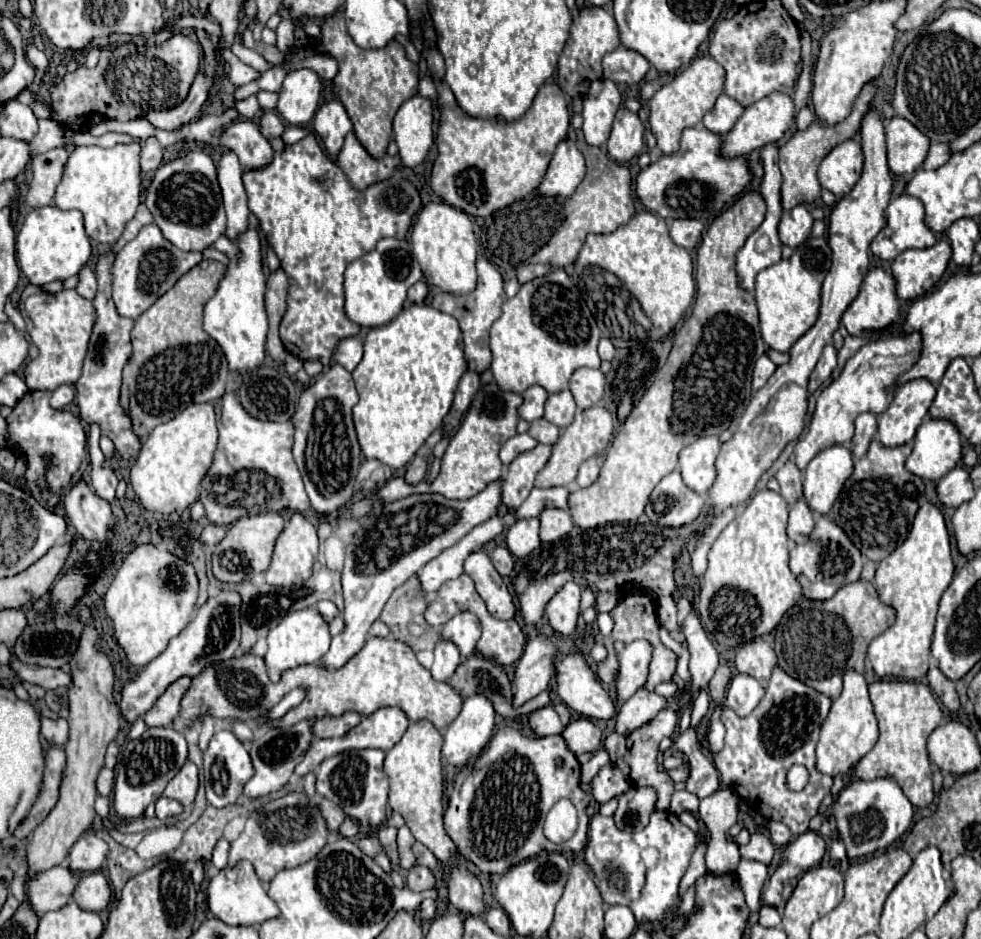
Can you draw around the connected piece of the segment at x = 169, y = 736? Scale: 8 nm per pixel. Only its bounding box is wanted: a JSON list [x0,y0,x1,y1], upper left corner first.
[114,727,188,819]

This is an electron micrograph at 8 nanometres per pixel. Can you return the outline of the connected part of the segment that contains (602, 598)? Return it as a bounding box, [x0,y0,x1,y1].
[596,593,618,613]

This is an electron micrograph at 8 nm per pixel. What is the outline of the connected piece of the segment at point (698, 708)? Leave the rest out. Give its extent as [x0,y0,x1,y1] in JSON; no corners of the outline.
[690,691,710,727]

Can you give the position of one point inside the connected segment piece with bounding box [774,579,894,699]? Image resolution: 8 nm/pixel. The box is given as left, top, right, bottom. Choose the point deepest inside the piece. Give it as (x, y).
(817, 642)

